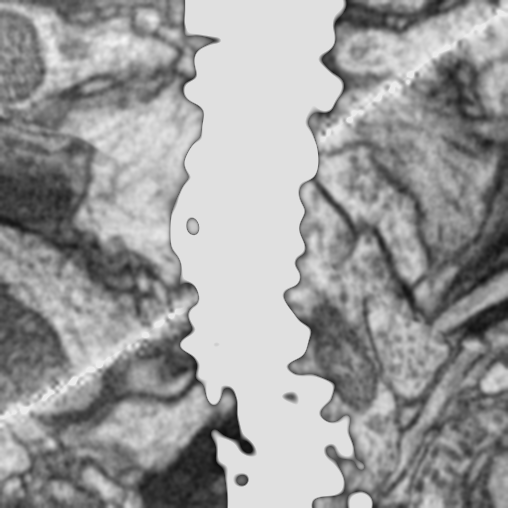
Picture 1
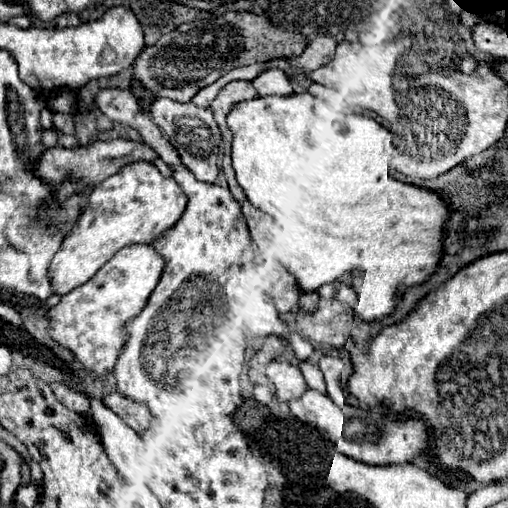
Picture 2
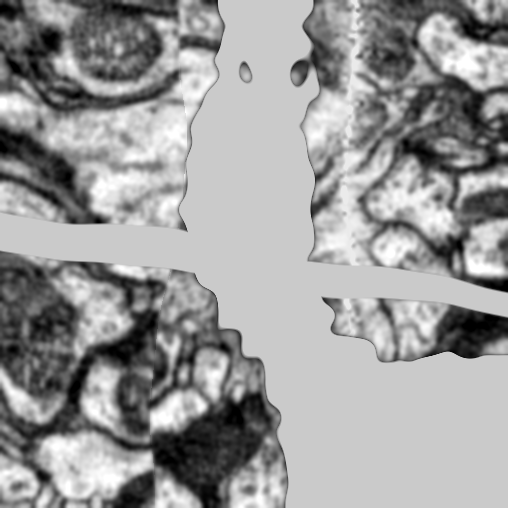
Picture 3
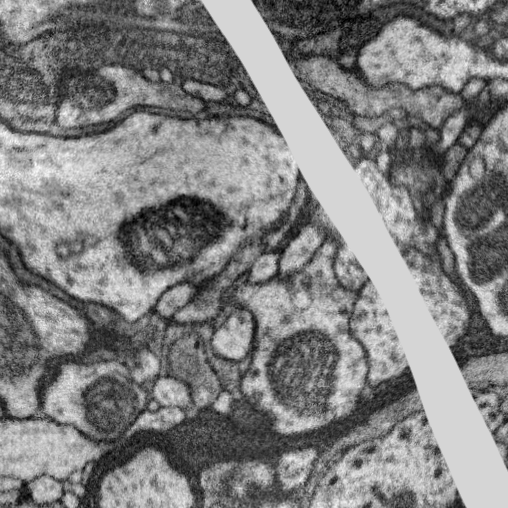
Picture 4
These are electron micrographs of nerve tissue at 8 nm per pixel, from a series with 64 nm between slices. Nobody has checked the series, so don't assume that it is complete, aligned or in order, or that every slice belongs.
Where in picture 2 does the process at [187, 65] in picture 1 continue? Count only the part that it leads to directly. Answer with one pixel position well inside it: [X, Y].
[274, 83]

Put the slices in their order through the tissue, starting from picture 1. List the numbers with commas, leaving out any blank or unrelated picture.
1, 2, 3, 4

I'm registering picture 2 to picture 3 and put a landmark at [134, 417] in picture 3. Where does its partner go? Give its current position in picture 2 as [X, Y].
[379, 447]

